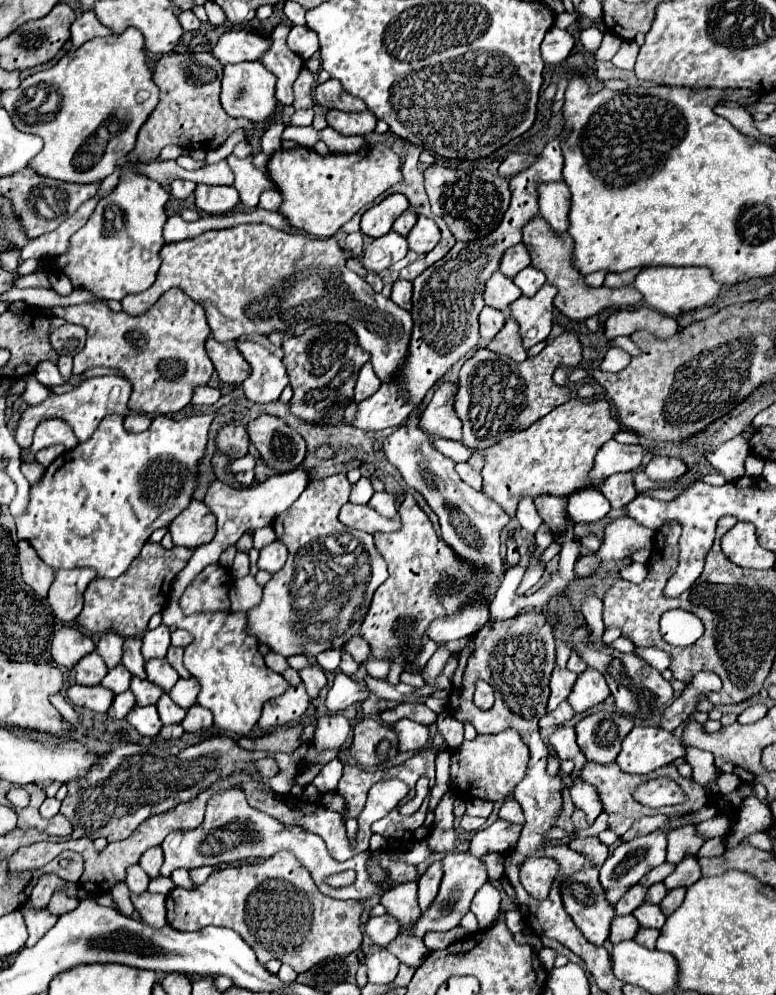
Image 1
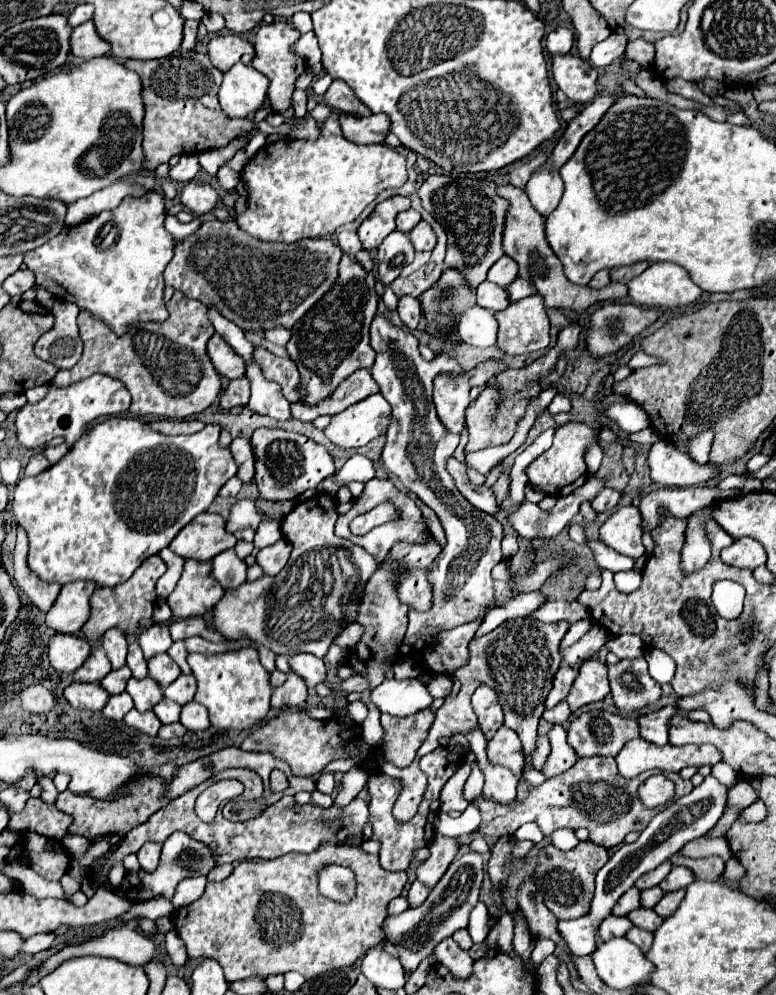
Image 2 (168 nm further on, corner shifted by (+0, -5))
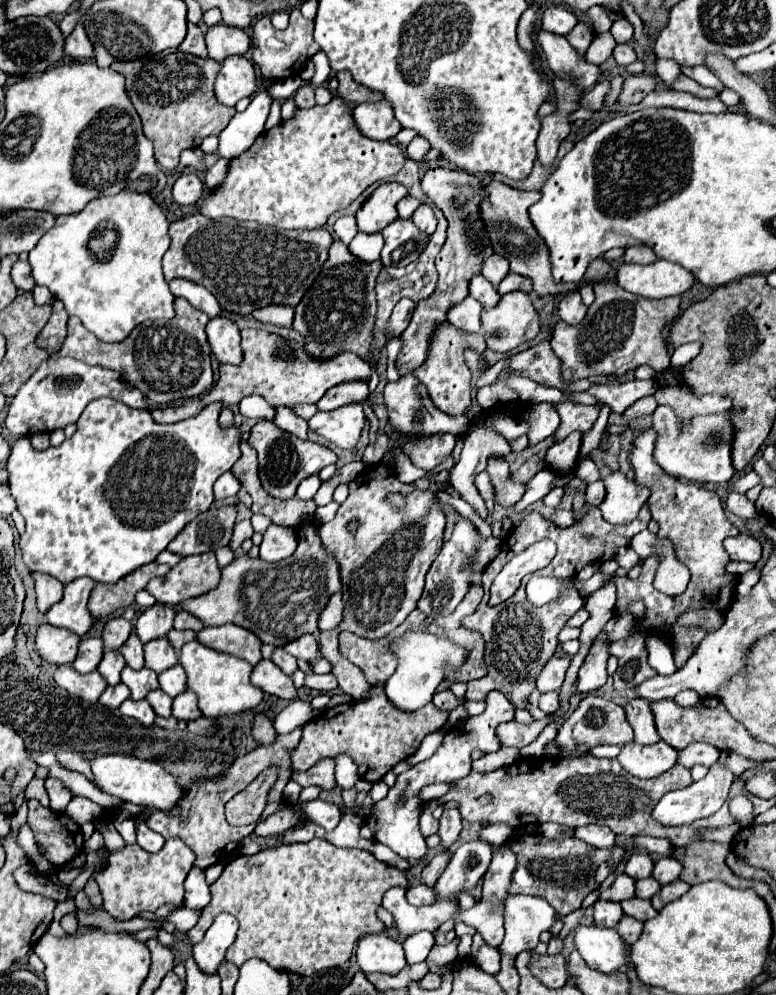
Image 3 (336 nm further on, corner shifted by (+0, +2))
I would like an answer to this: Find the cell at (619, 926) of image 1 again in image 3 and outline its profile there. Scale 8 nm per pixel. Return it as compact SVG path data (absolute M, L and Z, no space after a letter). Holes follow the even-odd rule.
M596 900L594 902L594 922L596 926L602 928L616 928L620 918L624 916L620 904L616 902L606 902L606 900Z

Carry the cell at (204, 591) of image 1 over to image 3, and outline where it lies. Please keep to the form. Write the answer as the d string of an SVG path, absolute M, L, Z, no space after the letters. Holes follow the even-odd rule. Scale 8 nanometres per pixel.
M206 552L182 558L166 576L152 578L146 592L150 592L160 604L176 606L188 598L196 598L214 590L218 582L220 568L216 564L216 556L214 552Z

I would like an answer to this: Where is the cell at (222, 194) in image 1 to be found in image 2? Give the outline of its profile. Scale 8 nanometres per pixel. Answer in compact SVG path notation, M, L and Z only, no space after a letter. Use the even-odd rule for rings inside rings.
M188 183L184 189L182 189L182 205L196 213L196 215L204 215L204 213L210 213L216 203L220 201L220 195L214 187L210 185L198 185L198 183Z

